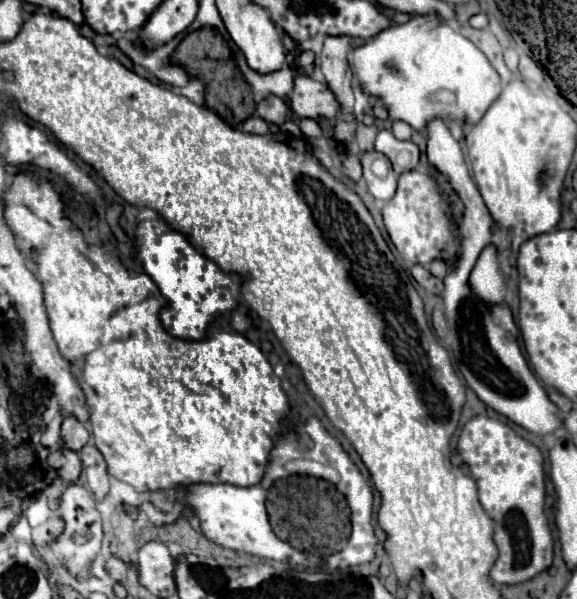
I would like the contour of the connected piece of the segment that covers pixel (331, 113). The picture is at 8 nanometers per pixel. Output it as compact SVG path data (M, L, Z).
M304 74L294 76L290 108L298 118L312 118L312 120L322 120L322 118L334 120L336 112L340 110L332 92L328 92L328 86Z

